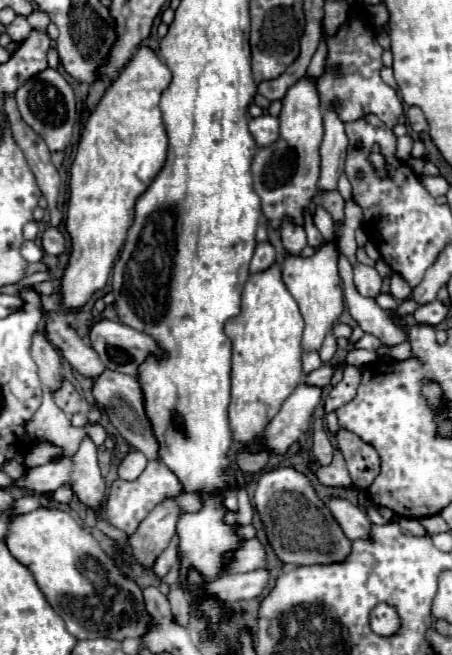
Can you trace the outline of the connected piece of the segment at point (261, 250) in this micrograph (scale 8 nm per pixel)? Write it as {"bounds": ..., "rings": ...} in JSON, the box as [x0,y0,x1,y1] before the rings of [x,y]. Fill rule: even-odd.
{"bounds":[250,240,276,272],"rings":[[[266,240],[266,242],[260,242],[256,246],[256,252],[254,252],[254,258],[250,262],[250,272],[260,272],[260,270],[266,270],[276,258],[276,250],[274,246]]]}

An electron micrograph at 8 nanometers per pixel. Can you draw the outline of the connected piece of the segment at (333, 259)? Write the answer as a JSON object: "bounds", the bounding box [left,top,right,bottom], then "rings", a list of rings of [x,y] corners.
{"bounds":[282,238,344,350],"rings":[[[338,238],[324,242],[322,246],[316,248],[316,252],[308,258],[304,256],[286,256],[282,262],[282,278],[290,294],[300,306],[300,312],[304,316],[306,328],[304,328],[304,338],[302,338],[302,348],[304,350],[320,350],[324,336],[332,326],[336,324],[338,316],[344,310],[344,296],[340,288],[340,274],[338,274]]]}

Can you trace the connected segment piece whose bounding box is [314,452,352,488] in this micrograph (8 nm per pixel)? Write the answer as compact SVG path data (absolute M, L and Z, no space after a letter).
M340 452L334 454L334 460L330 466L320 466L320 464L314 464L314 470L320 478L322 484L326 486L352 486L350 482L350 476L348 476L348 470L346 470L346 464L344 464L344 458Z

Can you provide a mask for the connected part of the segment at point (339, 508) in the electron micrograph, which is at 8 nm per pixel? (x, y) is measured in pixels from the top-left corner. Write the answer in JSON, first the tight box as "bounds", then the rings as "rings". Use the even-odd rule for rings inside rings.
{"bounds":[328,496,372,540],"rings":[[[332,496],[328,500],[328,508],[332,510],[334,518],[338,520],[338,524],[344,530],[344,534],[350,540],[358,540],[358,538],[366,538],[368,536],[372,522],[368,520],[368,516],[366,516],[366,512],[362,508],[358,508],[350,500],[338,498],[338,496]]]}

